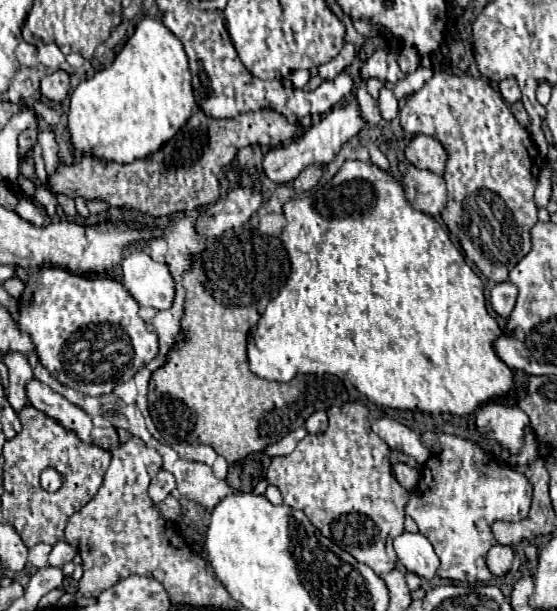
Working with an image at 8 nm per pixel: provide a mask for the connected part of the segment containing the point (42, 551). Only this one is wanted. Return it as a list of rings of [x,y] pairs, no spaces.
[[[37,544],[35,548],[29,550],[29,562],[27,562],[27,564],[29,564],[31,568],[35,568],[35,570],[43,568],[43,566],[47,564],[49,552],[51,552],[51,546],[49,546],[49,544]]]

